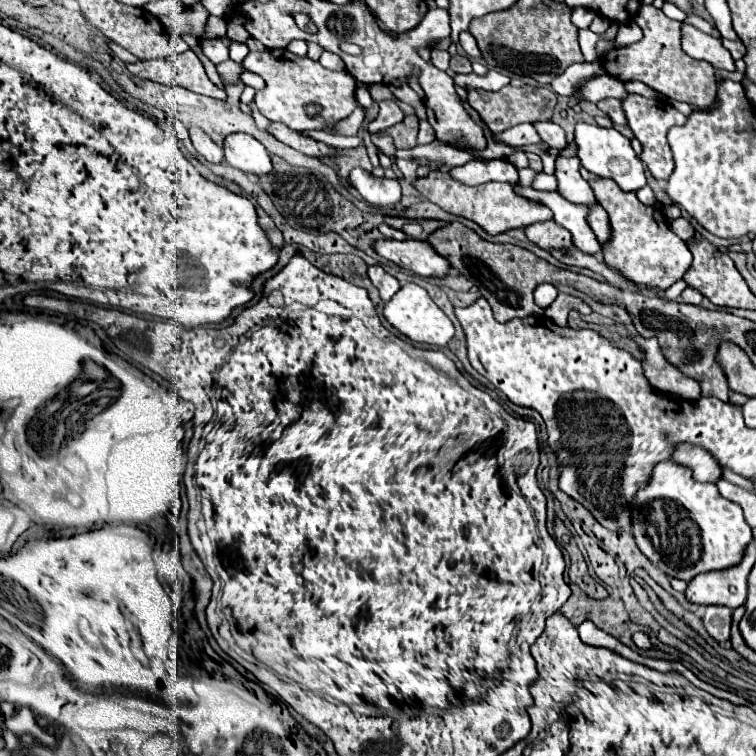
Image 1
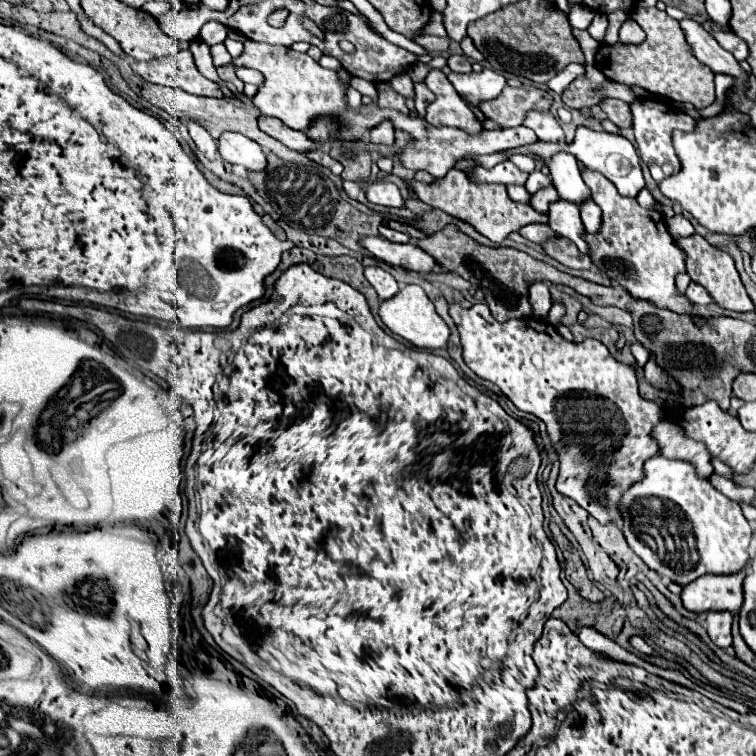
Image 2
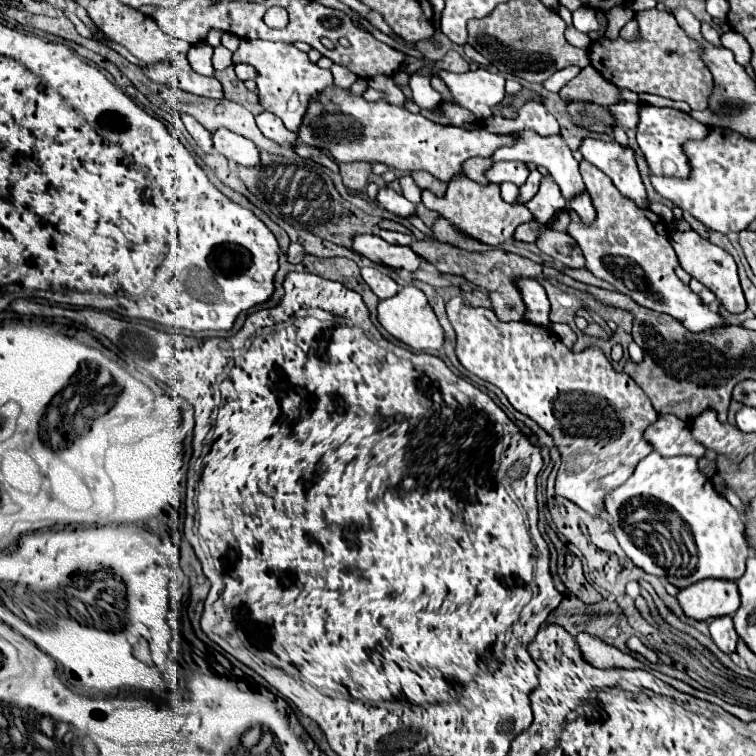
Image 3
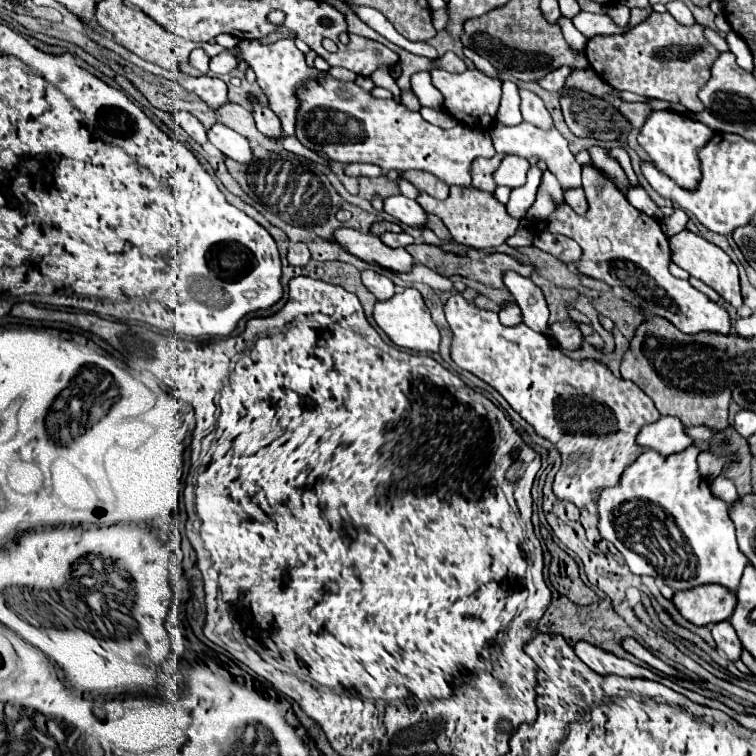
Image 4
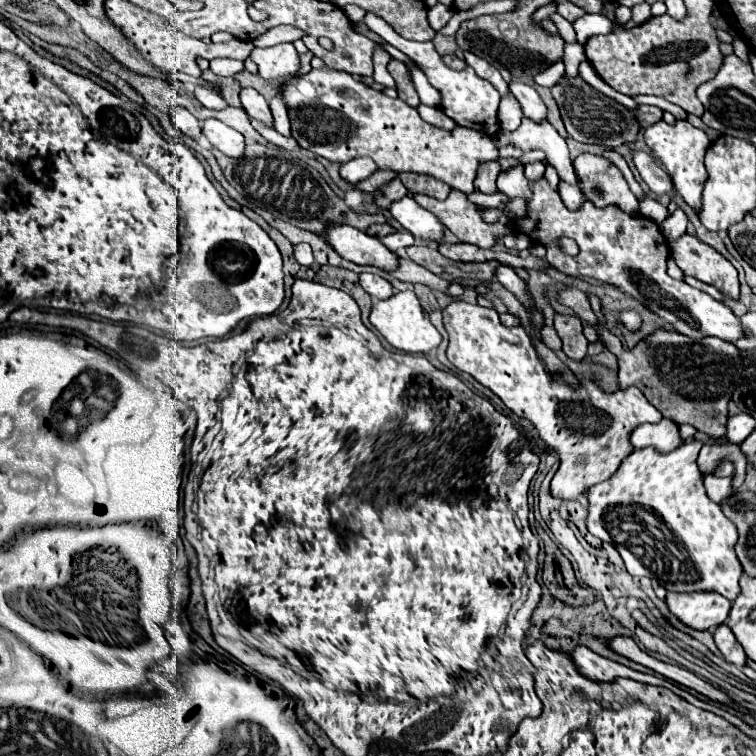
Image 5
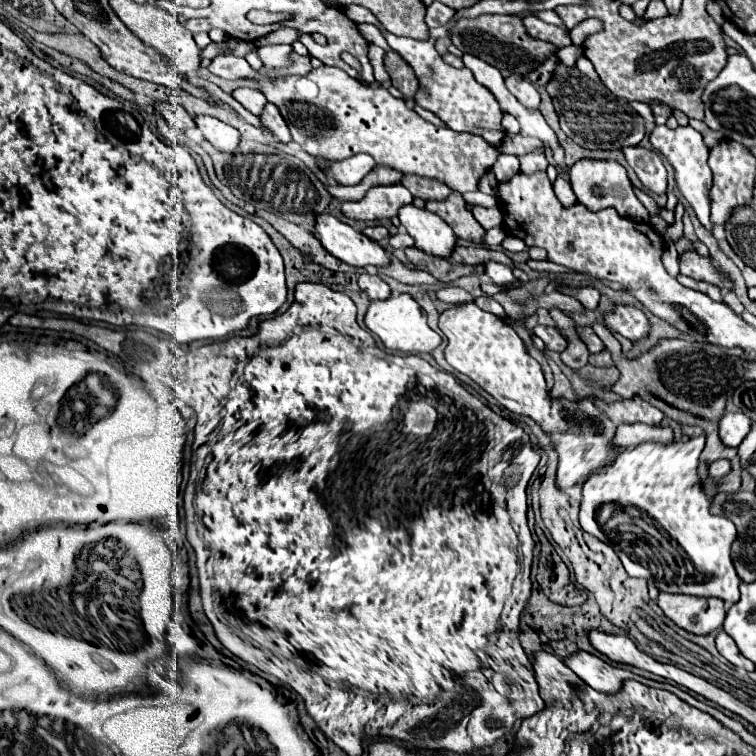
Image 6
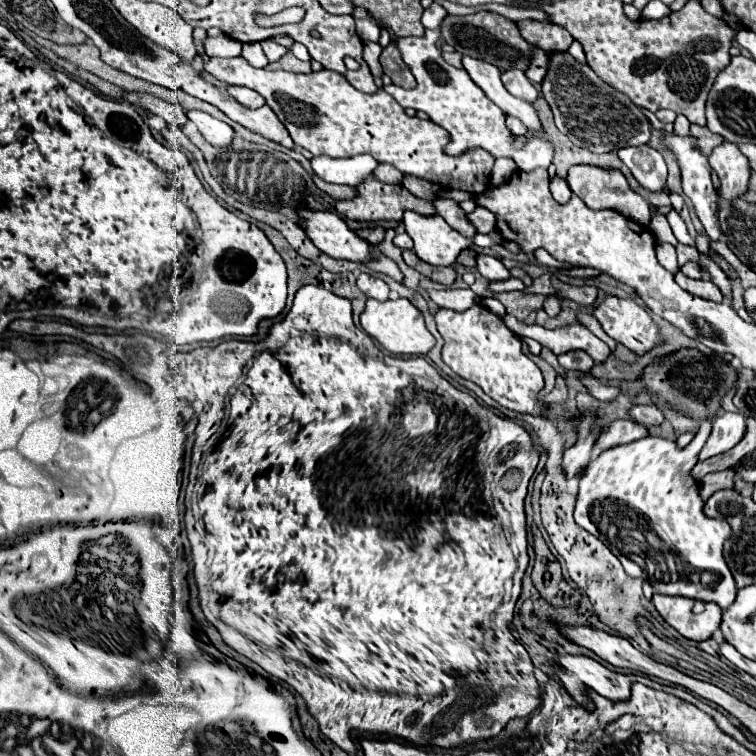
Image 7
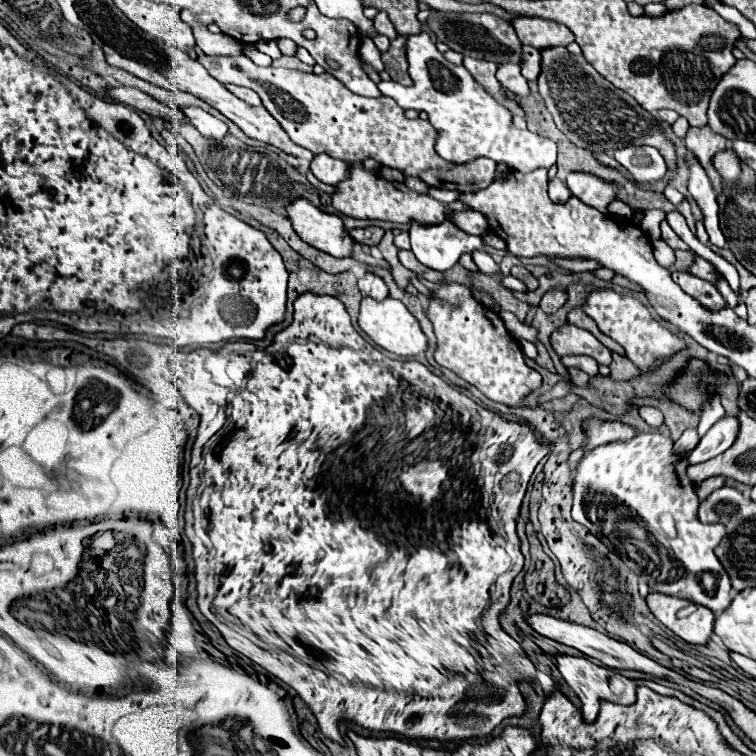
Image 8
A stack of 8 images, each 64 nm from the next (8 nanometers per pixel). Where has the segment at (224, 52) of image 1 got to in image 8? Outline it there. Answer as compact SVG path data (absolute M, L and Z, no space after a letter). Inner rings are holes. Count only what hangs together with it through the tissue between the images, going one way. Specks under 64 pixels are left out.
M244 54L240 56L198 56L202 66L208 70L210 76L214 76L222 84L236 84L236 86L246 86L252 88L260 98L264 108L280 122L280 126L288 132L292 142L296 142L302 148L308 148L314 154L328 154L332 158L340 158L344 162L358 162L364 158L374 158L382 166L390 166L400 170L404 176L418 176L422 178L428 186L436 188L448 188L448 190L460 190L460 192L478 192L482 188L488 188L494 180L494 170L496 162L490 158L474 158L472 162L466 164L454 164L438 156L434 150L438 132L430 124L430 120L410 120L404 116L404 110L388 96L380 98L366 98L358 96L352 90L348 90L340 80L336 80L332 74L304 74L298 70L288 70L288 68L260 68L256 66L250 58Z

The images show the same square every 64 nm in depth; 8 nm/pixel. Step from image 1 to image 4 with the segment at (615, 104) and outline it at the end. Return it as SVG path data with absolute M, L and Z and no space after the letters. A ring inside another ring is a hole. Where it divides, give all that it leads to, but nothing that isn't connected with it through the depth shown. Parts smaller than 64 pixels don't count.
M634 102L634 104L622 104L618 108L620 114L624 114L624 118L628 118L630 126L632 128L640 128L644 124L644 118L646 114L652 112L652 108L648 104L642 104L642 102Z

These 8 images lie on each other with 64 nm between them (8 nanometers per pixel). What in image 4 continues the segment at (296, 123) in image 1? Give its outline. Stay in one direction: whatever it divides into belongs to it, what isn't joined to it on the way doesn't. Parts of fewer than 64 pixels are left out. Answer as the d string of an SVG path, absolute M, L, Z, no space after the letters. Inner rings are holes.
M244 40L240 42L238 46L241 60L248 63L256 74L256 81L260 84L260 87L265 91L268 97L268 106L282 122L282 130L286 136L294 136L294 130L296 130L296 114L298 114L298 108L300 108L300 100L298 100L298 88L304 86L308 80L316 80L320 74L326 74L326 72L320 72L316 70L314 66L308 66L306 64L306 56L294 46L294 40L278 40L278 42L272 42L272 44L262 44L260 40Z

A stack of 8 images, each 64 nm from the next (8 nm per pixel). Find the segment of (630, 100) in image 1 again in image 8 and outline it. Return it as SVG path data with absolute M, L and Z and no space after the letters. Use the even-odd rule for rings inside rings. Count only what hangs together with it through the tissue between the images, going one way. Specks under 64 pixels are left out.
M688 152L688 156L686 156L686 166L688 166L688 192L702 210L704 226L706 226L706 232L710 236L710 244L722 248L722 246L726 246L726 238L718 226L716 192L708 180L706 170L702 168L700 160L692 152Z

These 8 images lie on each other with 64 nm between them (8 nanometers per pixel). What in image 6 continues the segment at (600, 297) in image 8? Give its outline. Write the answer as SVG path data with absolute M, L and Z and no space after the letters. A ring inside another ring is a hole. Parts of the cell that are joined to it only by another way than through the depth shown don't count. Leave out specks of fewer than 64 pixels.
M618 304L616 310L606 314L604 318L606 318L606 326L612 332L620 332L628 340L638 340L638 338L646 336L650 330L650 324L648 324L648 318L644 316L644 312L634 306Z

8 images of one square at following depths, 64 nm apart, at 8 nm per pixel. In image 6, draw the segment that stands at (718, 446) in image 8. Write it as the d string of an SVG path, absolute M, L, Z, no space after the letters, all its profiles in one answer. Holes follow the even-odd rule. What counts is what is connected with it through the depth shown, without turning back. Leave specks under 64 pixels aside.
M726 412L720 420L720 440L726 446L740 446L752 428L752 420L742 412Z

